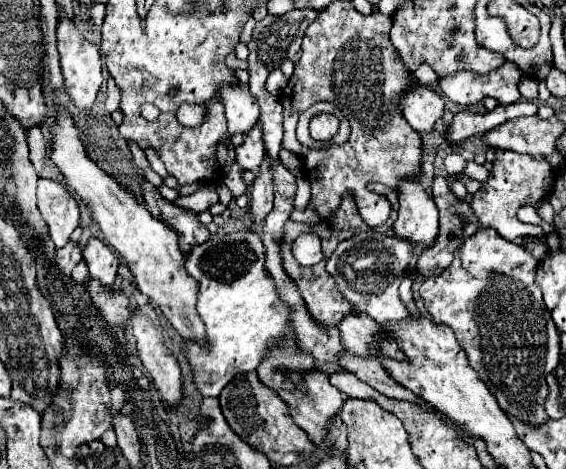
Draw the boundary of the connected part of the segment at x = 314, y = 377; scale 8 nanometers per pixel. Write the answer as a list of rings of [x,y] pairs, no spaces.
[[[313,369],[303,375],[305,391],[295,387],[293,391],[277,391],[279,397],[289,405],[293,421],[307,431],[313,443],[323,441],[323,425],[331,415],[343,407],[343,393],[331,385],[329,375],[325,371]]]

